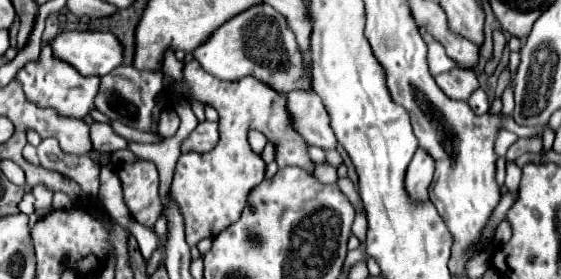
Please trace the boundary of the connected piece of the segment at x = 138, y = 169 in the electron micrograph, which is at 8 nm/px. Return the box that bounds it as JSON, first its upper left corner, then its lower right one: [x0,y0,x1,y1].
[119,161,161,227]

